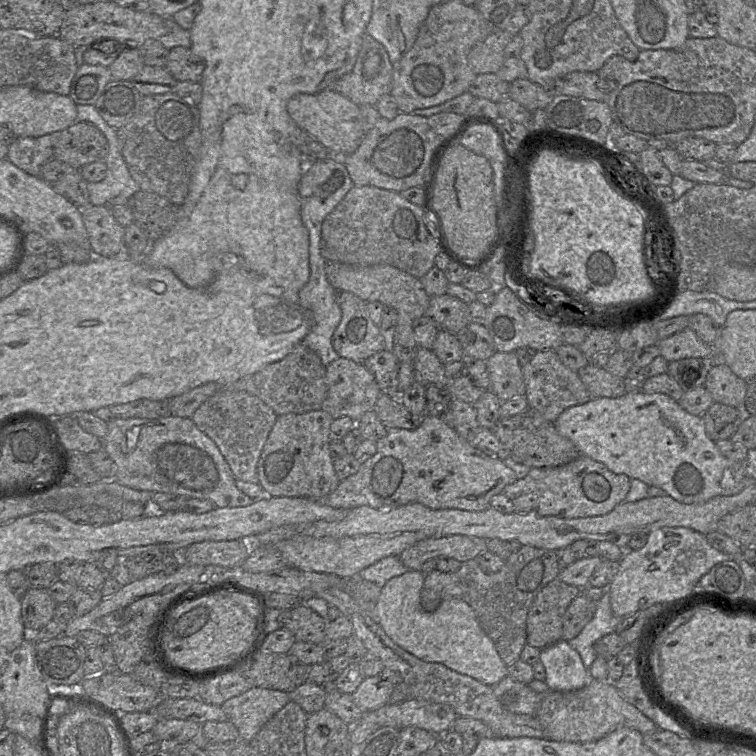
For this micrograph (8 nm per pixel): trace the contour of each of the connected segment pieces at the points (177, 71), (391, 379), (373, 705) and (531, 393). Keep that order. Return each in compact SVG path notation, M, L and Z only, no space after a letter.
M177 46L169 50L165 68L177 81L200 82L205 64L190 48Z
M382 350L365 362L364 366L371 372L376 379L381 392L397 395L397 377L400 363L393 352Z
M381 676L366 677L351 694L362 711L373 711L389 703L394 685Z
M539 350L526 364L522 365L522 375L525 384L525 398L528 407L537 410L545 419L555 421L556 418L568 407L583 404L590 400L591 395L582 382L577 371L567 367L560 360L555 350Z

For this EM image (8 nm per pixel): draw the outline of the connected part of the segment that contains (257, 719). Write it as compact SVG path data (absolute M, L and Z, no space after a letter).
M253 686L225 701L221 708L227 715L227 720L237 728L240 740L250 742L290 701L288 692Z

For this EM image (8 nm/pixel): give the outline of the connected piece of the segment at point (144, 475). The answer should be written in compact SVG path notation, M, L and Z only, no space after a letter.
M167 415L165 417L157 419L146 419L146 418L113 418L107 422L108 430L106 435L101 439L102 448L109 454L115 463L115 474L114 479L102 479L102 480L116 480L118 483L137 490L146 490L151 492L163 492L178 494L189 498L200 498L210 500L214 503L215 507L245 507L253 503L253 499L241 492L236 486L236 479L232 474L230 466L221 454L217 445L214 441L209 438L206 434L200 431L194 424L191 418L183 418L173 415Z

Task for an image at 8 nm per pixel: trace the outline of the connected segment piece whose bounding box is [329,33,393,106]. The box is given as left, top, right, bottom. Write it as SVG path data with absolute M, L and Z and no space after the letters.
M365 33L353 69L336 80L333 89L357 105L376 105L392 89L393 64L385 47Z

